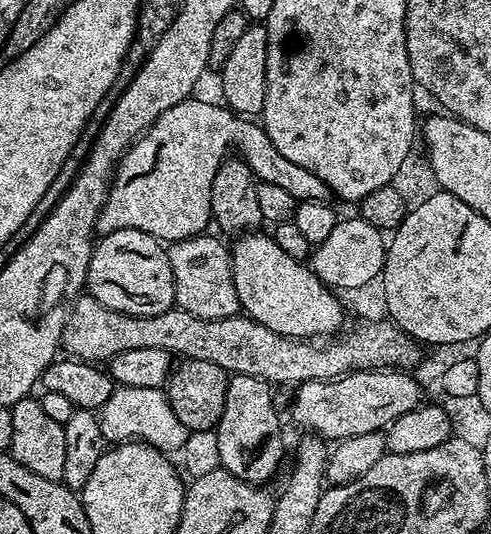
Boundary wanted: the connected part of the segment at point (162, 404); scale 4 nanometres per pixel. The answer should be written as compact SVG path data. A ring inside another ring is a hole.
M116 386L115 391L97 411L104 443L144 442L164 452L182 451L188 431L173 412L166 393L160 388L129 388Z

